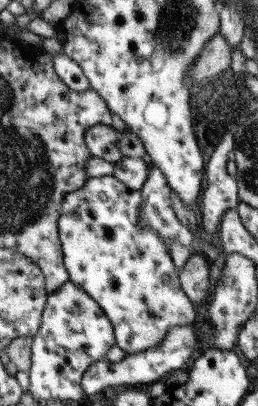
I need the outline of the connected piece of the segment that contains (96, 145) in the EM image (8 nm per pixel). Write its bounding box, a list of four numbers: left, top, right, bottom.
[84,124,123,163]

